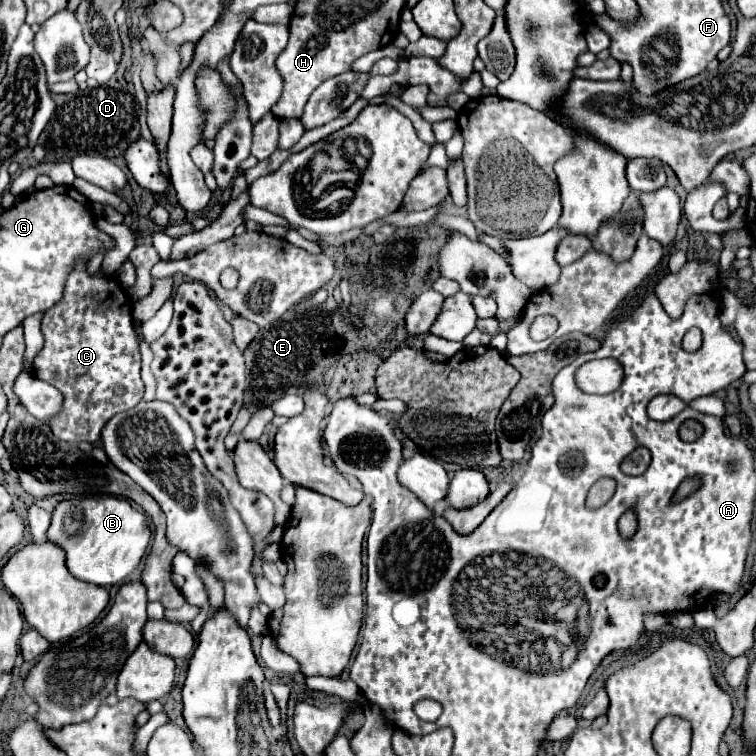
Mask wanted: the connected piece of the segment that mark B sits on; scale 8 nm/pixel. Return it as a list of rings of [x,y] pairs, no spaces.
[[[117,496],[63,500],[63,506],[55,508],[47,530],[47,540],[65,550],[69,572],[75,578],[97,586],[113,586],[127,578],[141,562],[149,538],[151,530],[145,516]]]

